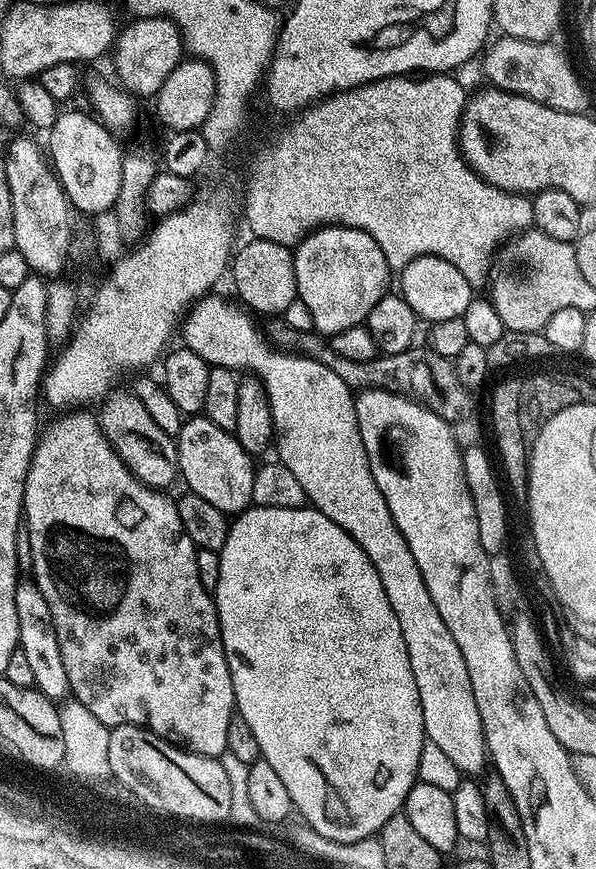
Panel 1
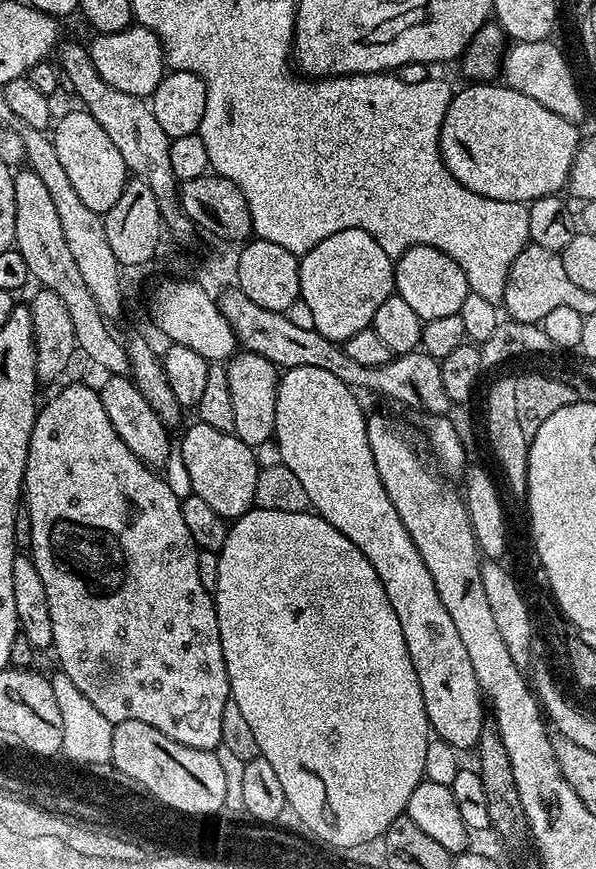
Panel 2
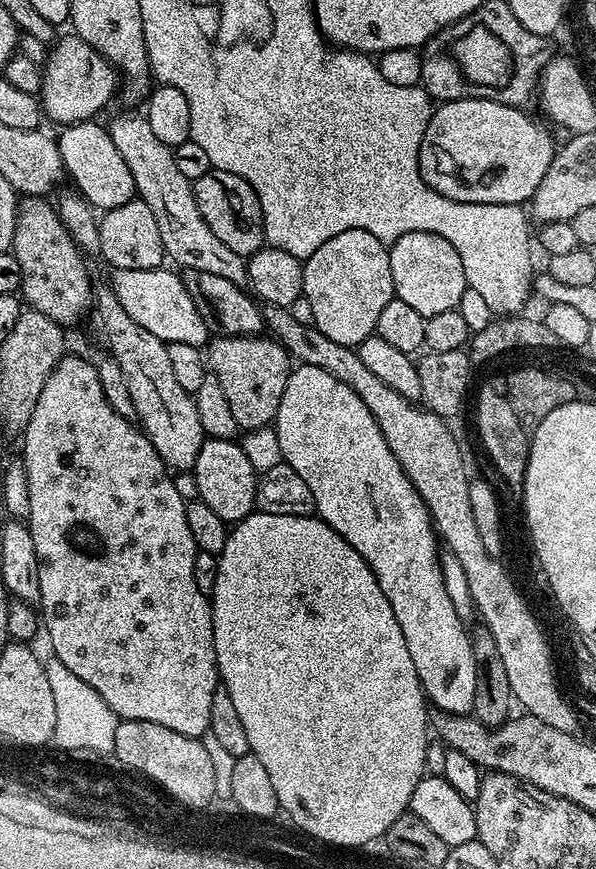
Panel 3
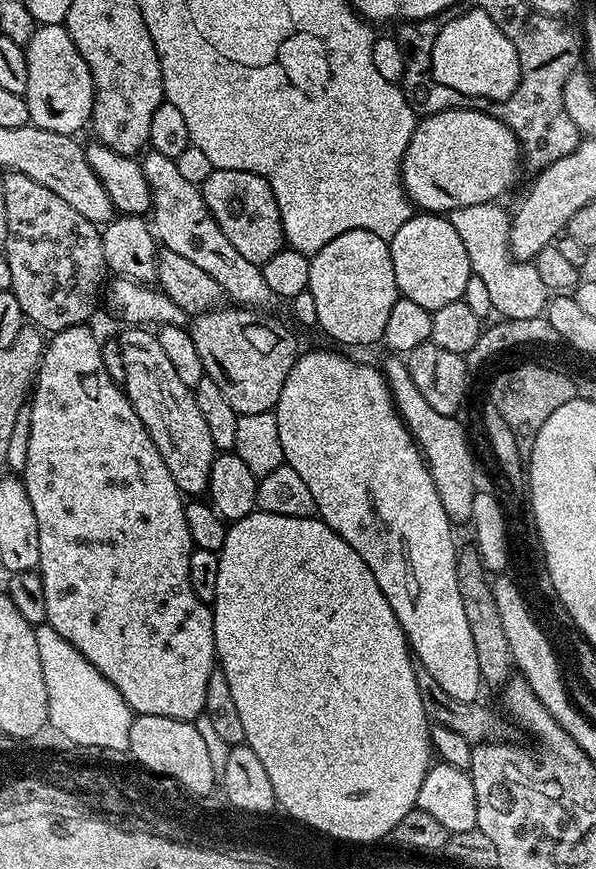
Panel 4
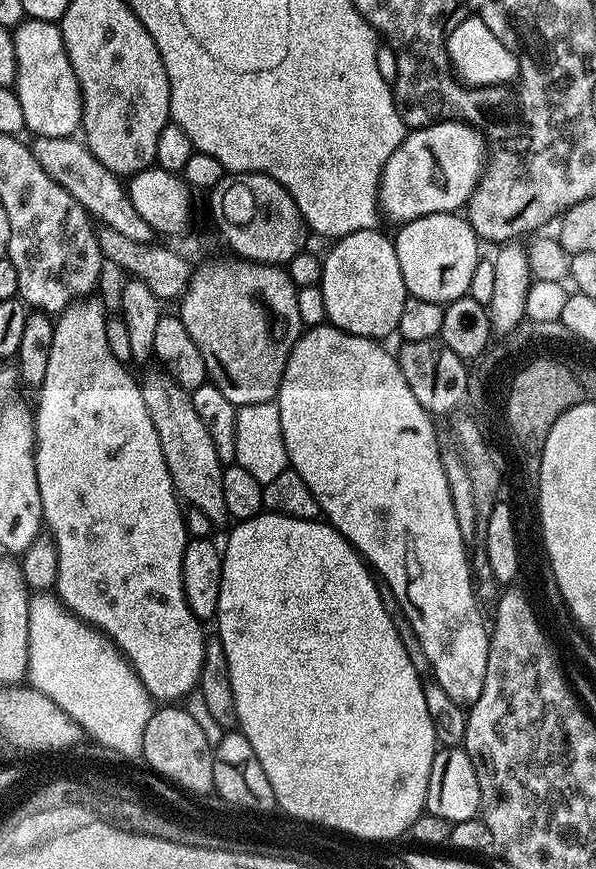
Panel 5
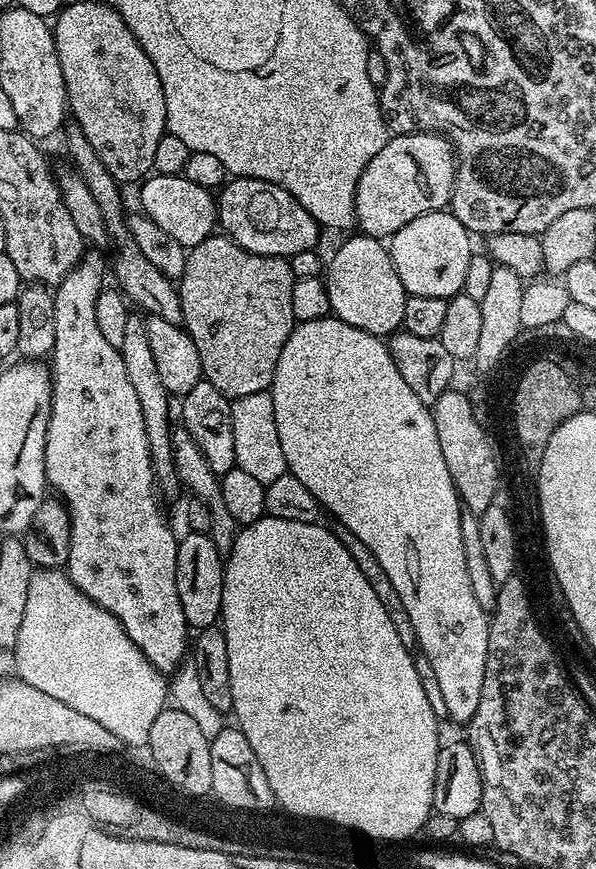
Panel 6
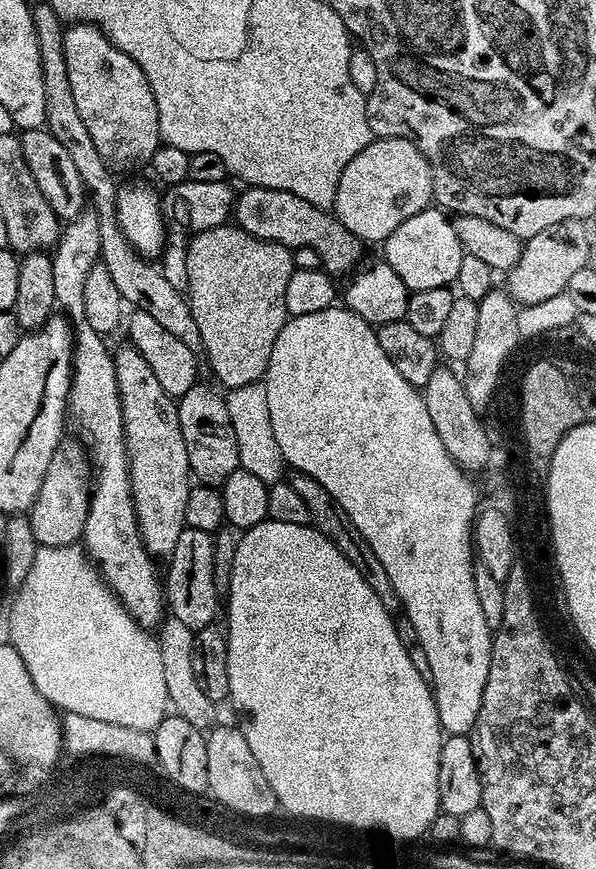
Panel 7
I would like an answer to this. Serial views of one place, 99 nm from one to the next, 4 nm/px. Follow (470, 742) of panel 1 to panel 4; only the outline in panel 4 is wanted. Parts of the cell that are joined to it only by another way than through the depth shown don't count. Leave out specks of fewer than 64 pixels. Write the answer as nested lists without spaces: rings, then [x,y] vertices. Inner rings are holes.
[[[324,348],[318,349],[317,352],[308,352],[305,356],[304,353],[297,355],[294,366],[286,378],[286,386],[282,386],[282,394],[278,398],[274,413],[284,463],[292,467],[305,480],[310,495],[314,497],[319,519],[330,525],[346,542],[350,542],[350,546],[358,550],[362,562],[370,566],[370,574],[374,574],[374,582],[378,582],[382,594],[386,594],[386,602],[390,602],[390,610],[394,610],[404,635],[408,637],[408,647],[413,657],[421,660],[422,665],[430,670],[431,677],[450,694],[450,698],[458,698],[458,702],[475,701],[479,697],[476,695],[480,690],[482,691],[482,681],[473,637],[470,635],[462,597],[458,592],[458,574],[456,573],[458,543],[456,544],[455,538],[452,537],[454,525],[448,519],[446,510],[442,510],[442,498],[438,498],[438,490],[434,486],[432,475],[428,472],[428,466],[424,462],[420,449],[416,447],[416,441],[412,439],[408,427],[404,425],[400,413],[396,411],[396,404],[392,401],[392,391],[388,389],[388,382],[383,371],[379,367],[371,368],[368,364],[359,364],[358,361],[351,360],[340,352],[327,352]]]

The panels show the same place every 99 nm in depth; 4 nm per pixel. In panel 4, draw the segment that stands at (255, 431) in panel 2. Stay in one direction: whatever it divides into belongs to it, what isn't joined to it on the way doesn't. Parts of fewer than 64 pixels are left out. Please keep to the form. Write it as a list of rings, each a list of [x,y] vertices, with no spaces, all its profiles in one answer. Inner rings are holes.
[[[241,306],[224,307],[201,312],[190,320],[194,347],[202,358],[204,374],[222,390],[237,416],[272,412],[298,355],[296,336],[282,321],[268,316],[272,314],[261,315],[264,317],[256,320],[255,311]]]

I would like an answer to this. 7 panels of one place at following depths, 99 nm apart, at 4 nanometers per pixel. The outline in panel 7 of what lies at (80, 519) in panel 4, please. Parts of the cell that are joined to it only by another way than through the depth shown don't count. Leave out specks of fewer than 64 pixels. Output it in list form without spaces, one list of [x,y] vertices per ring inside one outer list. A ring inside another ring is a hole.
[[[85,210],[78,218],[67,221],[60,233],[54,251],[51,253],[54,266],[54,294],[57,305],[66,313],[67,319],[74,325],[74,347],[72,349],[72,389],[68,391],[68,410],[70,424],[76,427],[80,435],[79,441],[90,457],[91,467],[94,469],[94,483],[90,488],[86,526],[82,537],[83,547],[90,557],[95,569],[100,573],[105,584],[124,604],[129,614],[141,626],[152,630],[165,619],[166,616],[166,588],[162,583],[162,576],[156,573],[157,561],[148,553],[142,542],[142,534],[138,530],[136,511],[132,501],[132,487],[128,473],[128,448],[124,444],[124,419],[122,406],[118,394],[116,371],[112,361],[110,348],[104,345],[105,337],[90,326],[84,317],[84,303],[82,294],[86,286],[86,274],[100,259],[100,235],[98,234],[98,218],[95,211]]]

